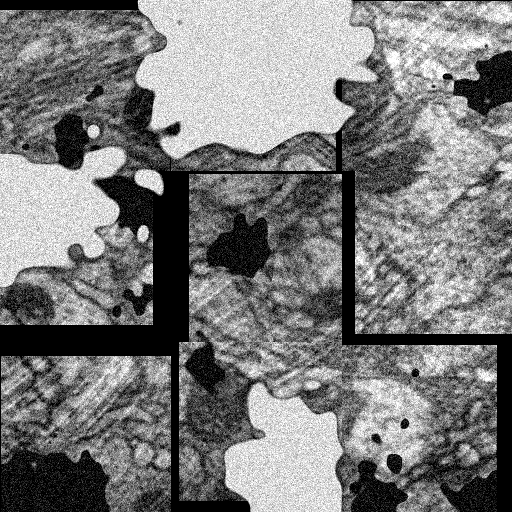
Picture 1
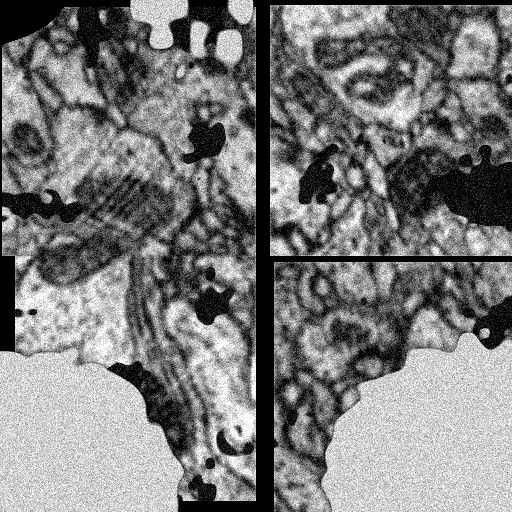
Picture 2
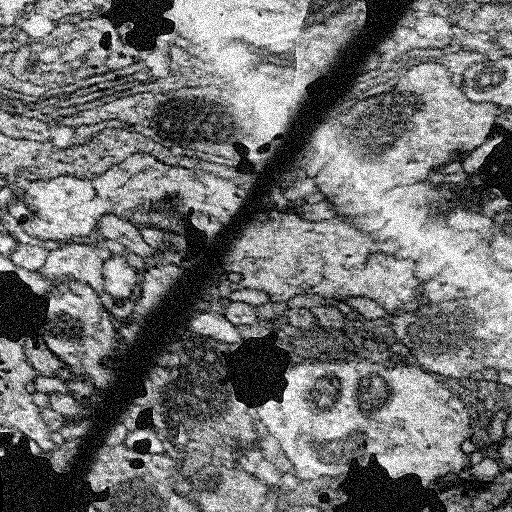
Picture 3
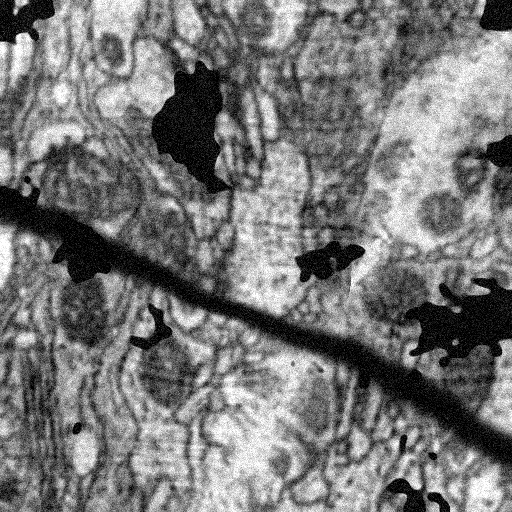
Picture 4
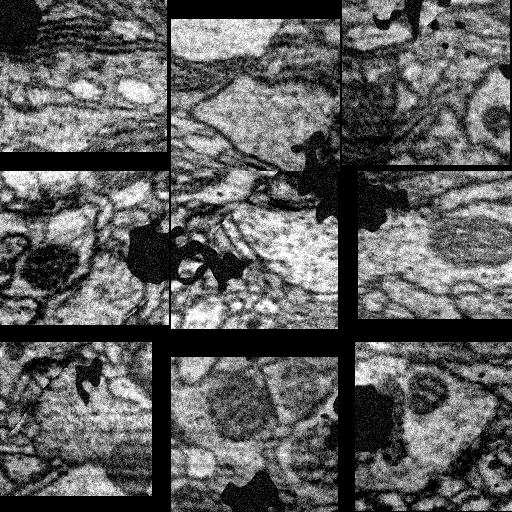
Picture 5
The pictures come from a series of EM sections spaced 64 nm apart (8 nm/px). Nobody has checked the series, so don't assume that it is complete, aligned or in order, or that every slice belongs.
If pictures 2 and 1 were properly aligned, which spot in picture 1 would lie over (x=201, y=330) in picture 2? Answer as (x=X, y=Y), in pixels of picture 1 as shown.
(x=230, y=183)

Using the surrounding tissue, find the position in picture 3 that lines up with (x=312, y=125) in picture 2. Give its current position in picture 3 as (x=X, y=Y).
(x=311, y=318)

